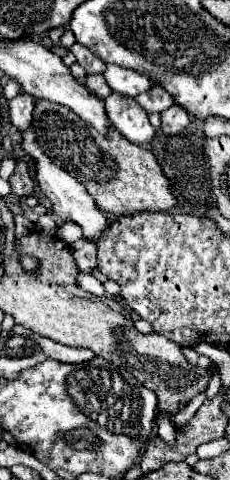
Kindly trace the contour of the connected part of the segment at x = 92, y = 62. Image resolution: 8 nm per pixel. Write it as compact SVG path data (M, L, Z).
M74 43L74 45L70 47L70 51L74 53L76 61L86 69L88 75L90 75L90 73L102 73L102 71L104 71L106 63L100 61L100 59L98 59L94 53L90 53L88 49L84 49L80 43Z

